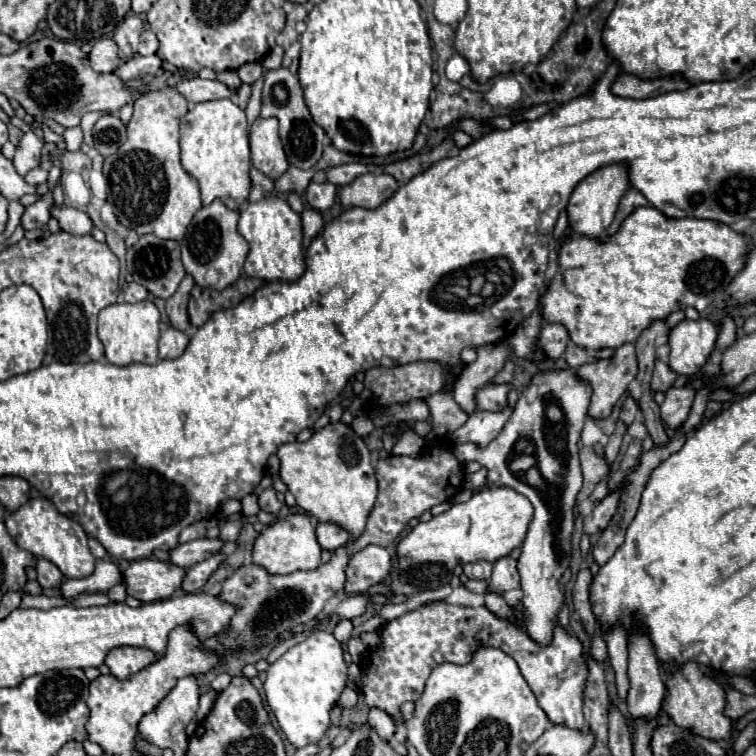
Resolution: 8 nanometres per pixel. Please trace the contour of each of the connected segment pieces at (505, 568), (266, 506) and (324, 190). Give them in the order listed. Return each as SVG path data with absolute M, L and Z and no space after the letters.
M510 556L500 558L494 564L492 576L488 580L488 592L496 592L496 594L504 594L506 590L518 588L520 576L516 576L516 560L512 560Z
M268 488L268 490L260 492L258 500L260 500L260 508L262 508L264 512L272 512L272 514L276 514L276 512L282 508L282 504L278 502L278 498L276 498L276 492L274 492L272 488Z
M310 182L306 188L306 200L314 210L328 210L334 204L336 198L336 186L326 182L326 184L316 184Z

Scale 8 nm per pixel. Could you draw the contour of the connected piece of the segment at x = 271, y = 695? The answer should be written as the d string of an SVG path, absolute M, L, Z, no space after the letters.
M330 630L310 634L268 668L268 678L264 682L266 702L292 746L304 748L308 744L318 744L324 738L330 726L330 710L336 706L348 682L346 674L348 664L344 662L342 644Z

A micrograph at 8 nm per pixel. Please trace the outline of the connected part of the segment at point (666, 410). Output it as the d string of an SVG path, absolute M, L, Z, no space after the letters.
M688 386L670 388L666 392L666 400L660 406L660 414L662 414L664 424L670 426L670 428L678 428L688 418L694 396L696 396L696 392L692 388L688 388Z

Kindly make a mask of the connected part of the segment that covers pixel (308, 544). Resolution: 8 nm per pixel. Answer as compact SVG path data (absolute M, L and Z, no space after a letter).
M290 514L284 520L272 522L254 542L252 558L256 566L262 566L268 574L290 574L296 570L314 570L320 566L320 546L316 532L306 514Z

